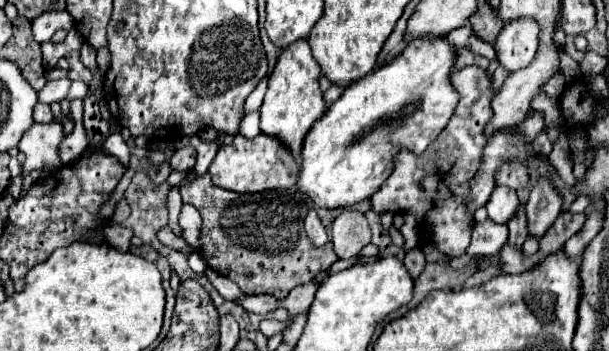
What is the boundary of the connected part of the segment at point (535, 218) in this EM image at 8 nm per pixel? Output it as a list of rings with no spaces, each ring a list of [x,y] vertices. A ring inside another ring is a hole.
[[[540,177],[538,183],[532,187],[526,203],[530,235],[540,239],[548,231],[548,227],[562,211],[562,201],[564,199],[560,191],[552,185],[552,181],[548,181],[548,177]]]

